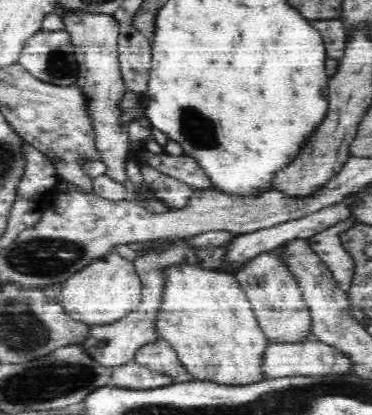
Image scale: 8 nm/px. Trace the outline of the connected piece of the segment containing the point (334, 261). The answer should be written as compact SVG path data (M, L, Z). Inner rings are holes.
M344 219L308 239L311 249L327 264L339 287L346 292L350 289L355 275L355 262L343 247L339 235L354 222L352 219Z

